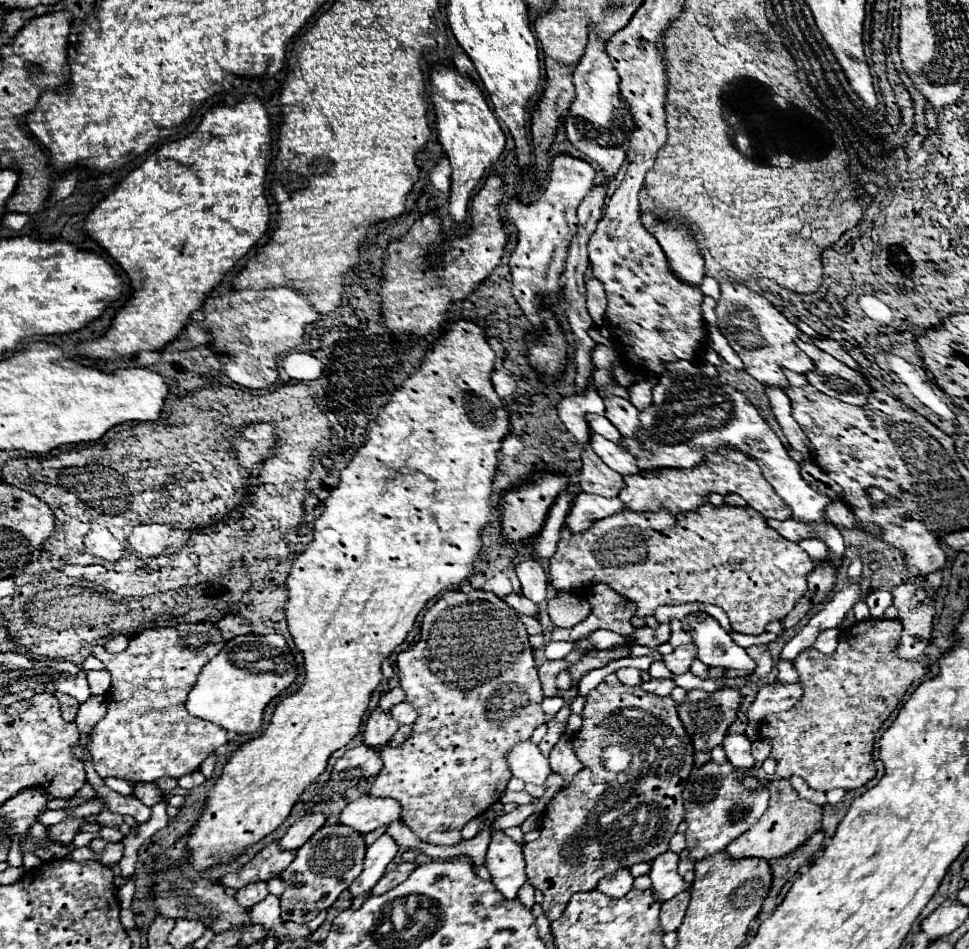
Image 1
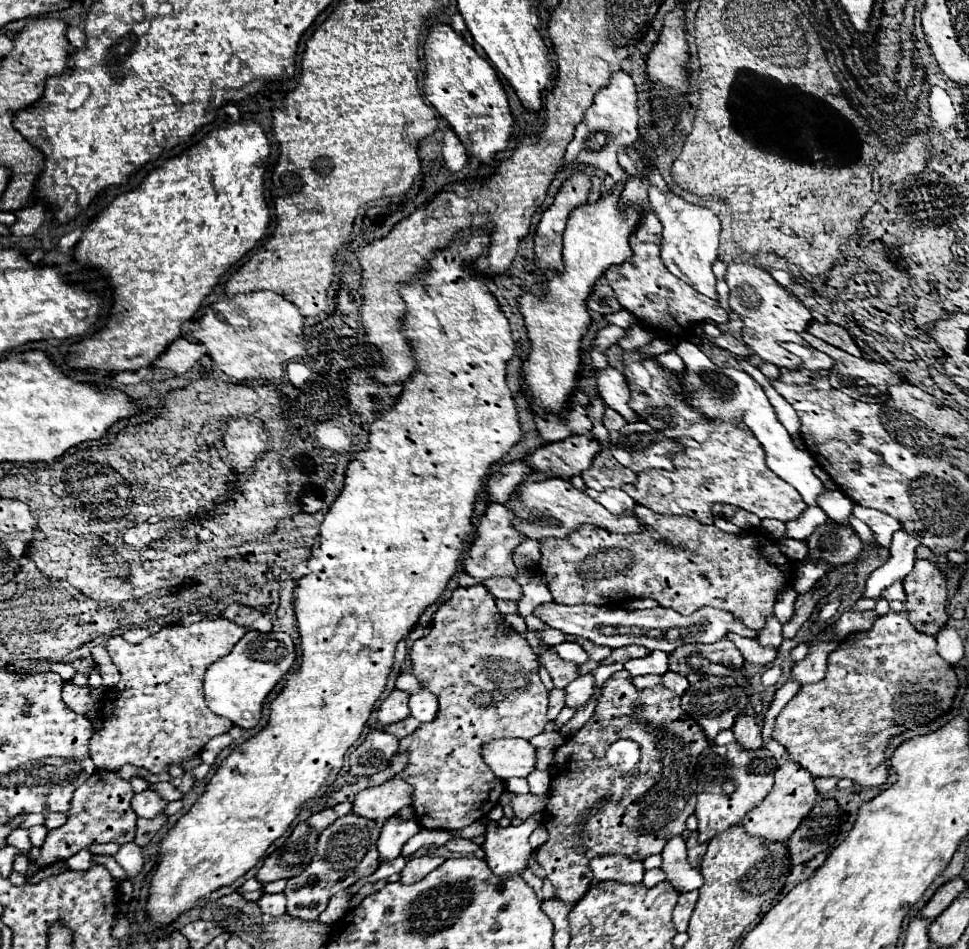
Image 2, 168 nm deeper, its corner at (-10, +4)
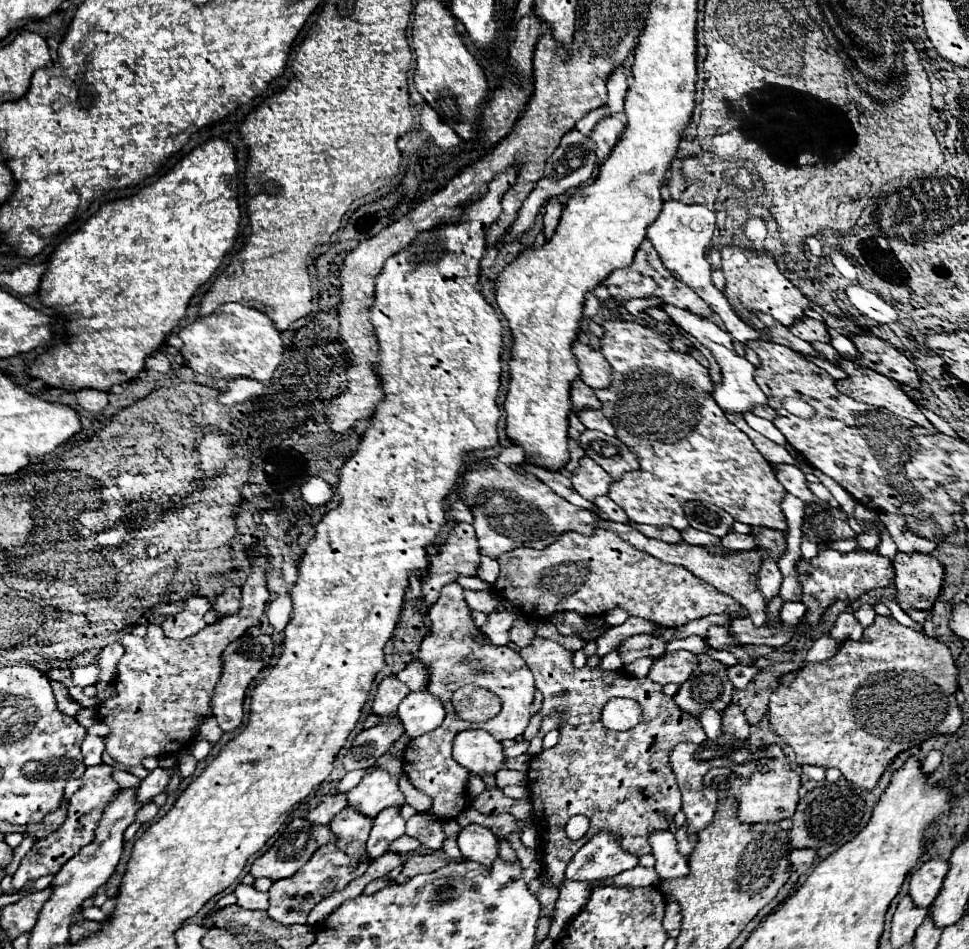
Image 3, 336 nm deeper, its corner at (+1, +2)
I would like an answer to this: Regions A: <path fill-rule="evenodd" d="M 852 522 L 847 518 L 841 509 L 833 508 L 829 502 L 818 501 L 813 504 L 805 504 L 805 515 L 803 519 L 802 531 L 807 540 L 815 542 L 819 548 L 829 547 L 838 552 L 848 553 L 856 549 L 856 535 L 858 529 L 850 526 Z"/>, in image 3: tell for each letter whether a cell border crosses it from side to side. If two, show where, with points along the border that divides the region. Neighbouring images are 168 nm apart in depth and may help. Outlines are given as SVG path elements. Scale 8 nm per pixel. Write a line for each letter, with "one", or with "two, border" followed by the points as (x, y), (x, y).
A: two, border (854, 537), (850, 536), (834, 540), (828, 546)

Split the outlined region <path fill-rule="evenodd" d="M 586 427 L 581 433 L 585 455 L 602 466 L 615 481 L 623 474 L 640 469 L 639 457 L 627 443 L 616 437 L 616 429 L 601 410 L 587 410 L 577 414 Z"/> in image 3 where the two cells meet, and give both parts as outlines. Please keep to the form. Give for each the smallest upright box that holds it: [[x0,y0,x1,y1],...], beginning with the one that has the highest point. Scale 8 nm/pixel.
[[577,410,616,436],[581,429,640,481]]

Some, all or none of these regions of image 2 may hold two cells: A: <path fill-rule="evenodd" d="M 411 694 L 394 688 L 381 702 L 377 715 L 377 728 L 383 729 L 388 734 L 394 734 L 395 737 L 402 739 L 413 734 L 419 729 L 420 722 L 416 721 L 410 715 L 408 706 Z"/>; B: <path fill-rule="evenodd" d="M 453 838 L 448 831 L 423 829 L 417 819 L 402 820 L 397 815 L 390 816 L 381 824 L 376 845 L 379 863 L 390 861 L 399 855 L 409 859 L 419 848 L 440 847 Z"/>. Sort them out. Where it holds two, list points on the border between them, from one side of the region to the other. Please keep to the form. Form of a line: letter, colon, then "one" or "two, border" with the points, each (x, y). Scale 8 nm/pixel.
A: two, border (409, 715), (395, 722), (382, 728)
B: two, border (423, 829), (418, 831), (401, 848), (400, 854)

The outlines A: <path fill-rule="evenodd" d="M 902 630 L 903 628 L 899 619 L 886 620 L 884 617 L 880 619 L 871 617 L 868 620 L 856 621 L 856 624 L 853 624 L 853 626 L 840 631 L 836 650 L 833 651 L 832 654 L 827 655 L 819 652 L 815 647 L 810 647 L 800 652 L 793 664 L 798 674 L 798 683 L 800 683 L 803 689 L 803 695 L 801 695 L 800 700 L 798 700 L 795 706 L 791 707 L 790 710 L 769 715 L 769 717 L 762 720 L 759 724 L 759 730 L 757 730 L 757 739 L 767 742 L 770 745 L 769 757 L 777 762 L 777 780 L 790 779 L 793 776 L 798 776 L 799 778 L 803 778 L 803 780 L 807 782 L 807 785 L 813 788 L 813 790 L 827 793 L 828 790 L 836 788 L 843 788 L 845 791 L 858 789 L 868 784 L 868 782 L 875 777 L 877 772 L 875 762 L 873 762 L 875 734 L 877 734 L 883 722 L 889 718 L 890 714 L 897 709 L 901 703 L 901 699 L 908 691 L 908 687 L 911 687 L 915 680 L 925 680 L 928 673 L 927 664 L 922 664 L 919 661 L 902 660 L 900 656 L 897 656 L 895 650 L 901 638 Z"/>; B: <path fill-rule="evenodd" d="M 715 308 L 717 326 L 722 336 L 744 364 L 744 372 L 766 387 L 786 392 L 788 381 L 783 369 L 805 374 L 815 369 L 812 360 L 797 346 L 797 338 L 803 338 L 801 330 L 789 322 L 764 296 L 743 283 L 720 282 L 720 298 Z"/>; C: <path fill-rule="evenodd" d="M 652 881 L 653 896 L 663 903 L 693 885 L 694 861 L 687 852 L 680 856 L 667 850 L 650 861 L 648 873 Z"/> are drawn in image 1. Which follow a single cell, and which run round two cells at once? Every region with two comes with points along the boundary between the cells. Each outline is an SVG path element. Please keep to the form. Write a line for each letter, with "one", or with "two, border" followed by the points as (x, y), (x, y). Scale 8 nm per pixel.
A: one
B: one
C: two, border (680, 856), (677, 862), (677, 870), (688, 887)

